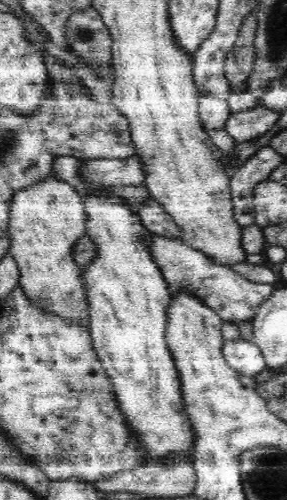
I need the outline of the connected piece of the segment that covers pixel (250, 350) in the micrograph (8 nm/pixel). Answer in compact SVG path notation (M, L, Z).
M227 340L222 349L225 362L244 377L252 378L267 368L261 350L251 341Z

